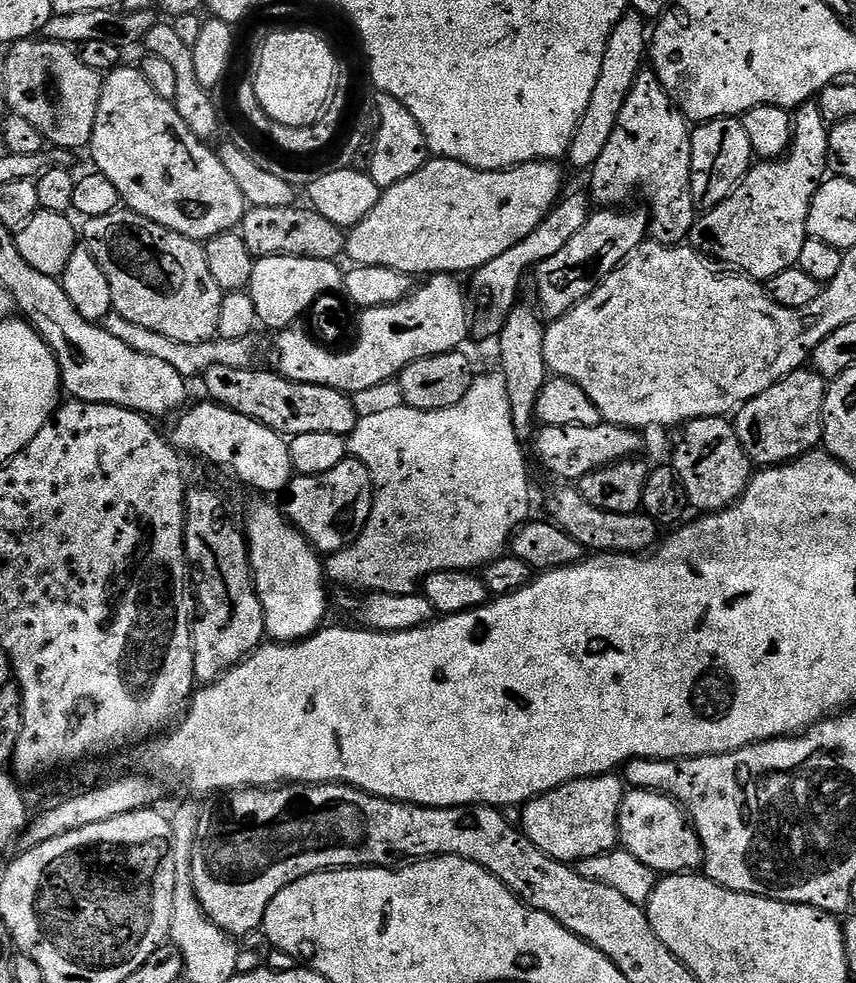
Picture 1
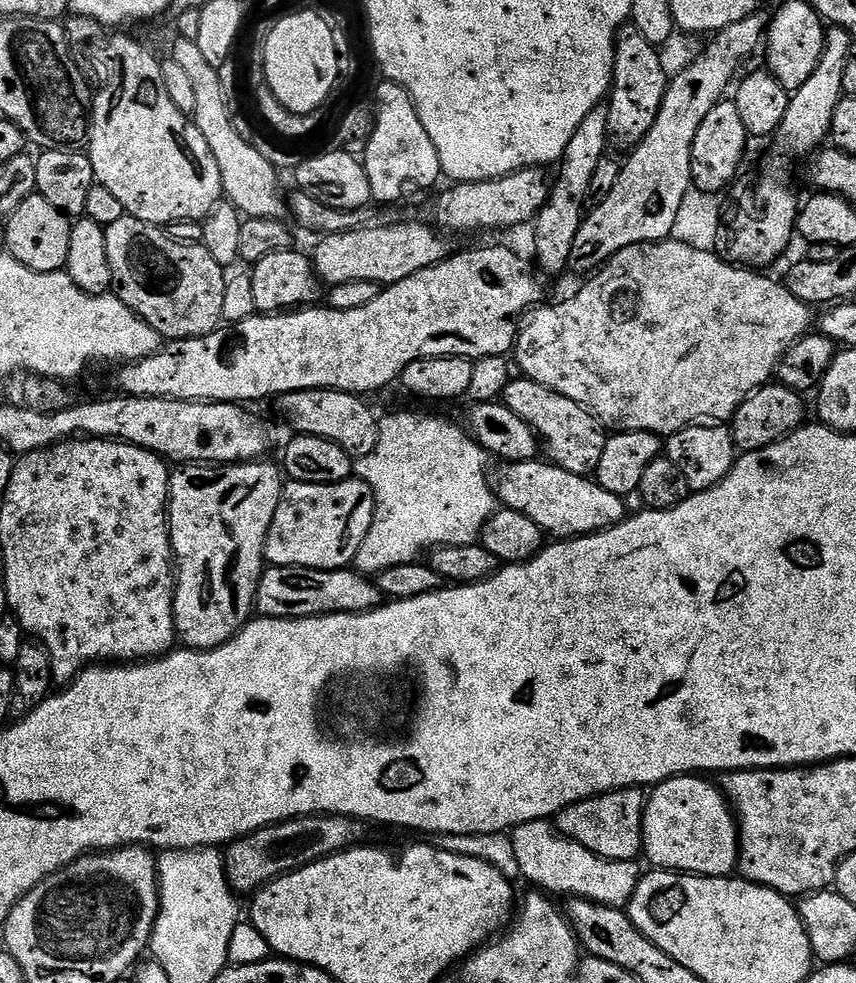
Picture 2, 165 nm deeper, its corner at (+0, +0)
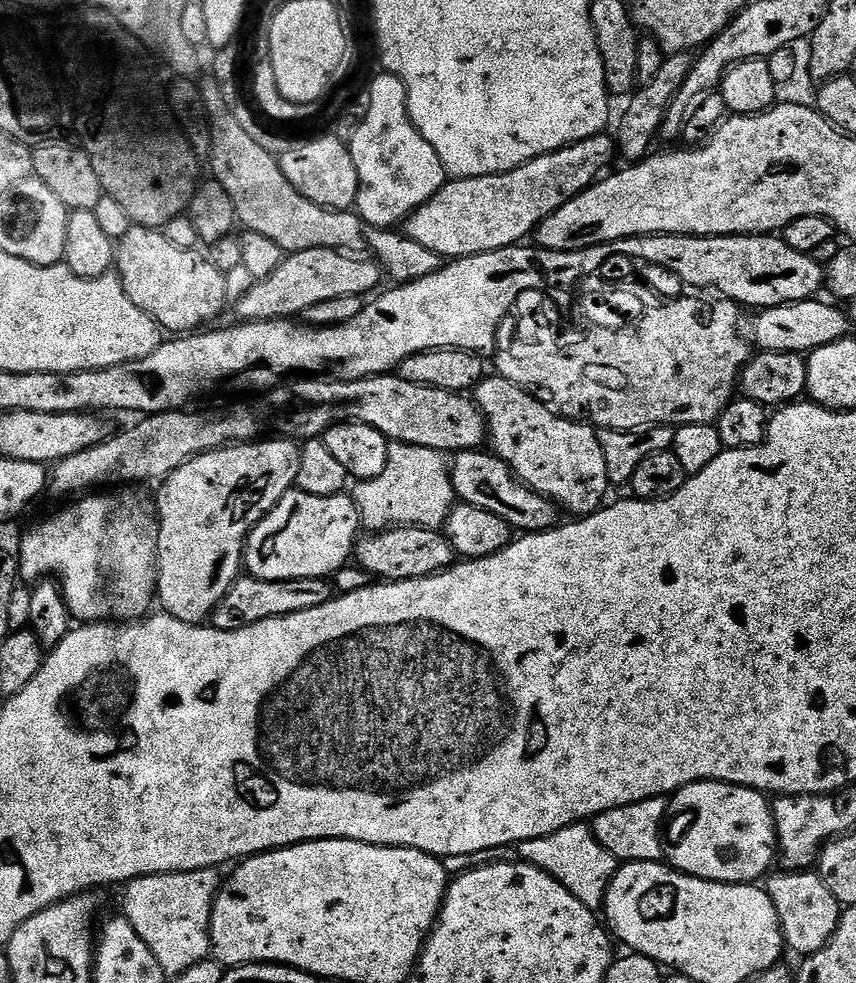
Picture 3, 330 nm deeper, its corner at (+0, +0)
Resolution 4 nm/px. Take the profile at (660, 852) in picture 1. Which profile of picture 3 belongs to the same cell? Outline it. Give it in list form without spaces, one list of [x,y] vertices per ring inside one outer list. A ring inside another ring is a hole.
[[[700,780],[696,784],[687,784],[668,800],[668,816],[664,855],[667,863],[678,872],[723,884],[756,884],[773,871],[772,863],[777,863],[778,845],[772,804],[765,793],[757,792],[754,788],[724,784],[720,780]]]

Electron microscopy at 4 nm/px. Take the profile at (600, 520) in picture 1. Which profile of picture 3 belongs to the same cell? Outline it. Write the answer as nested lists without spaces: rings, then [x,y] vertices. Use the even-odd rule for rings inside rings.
[[[473,450],[455,453],[450,464],[452,488],[456,492],[456,500],[470,506],[482,506],[482,510],[490,510],[490,514],[498,514],[513,529],[521,533],[547,532],[558,524],[556,512],[558,506],[553,500],[547,500],[532,488],[527,488],[517,476],[514,476],[506,462],[502,462],[491,451]]]

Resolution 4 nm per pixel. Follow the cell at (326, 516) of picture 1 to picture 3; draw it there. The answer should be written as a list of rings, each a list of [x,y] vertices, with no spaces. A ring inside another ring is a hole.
[[[293,490],[285,494],[280,501],[272,507],[266,515],[252,527],[248,533],[248,543],[244,546],[243,567],[247,575],[257,576],[263,580],[293,580],[294,578],[325,578],[335,577],[336,571],[353,559],[356,541],[361,535],[362,525],[360,522],[360,512],[356,508],[356,503],[352,500],[351,495],[341,494],[339,496],[319,496],[318,494],[306,494],[299,490]]]

